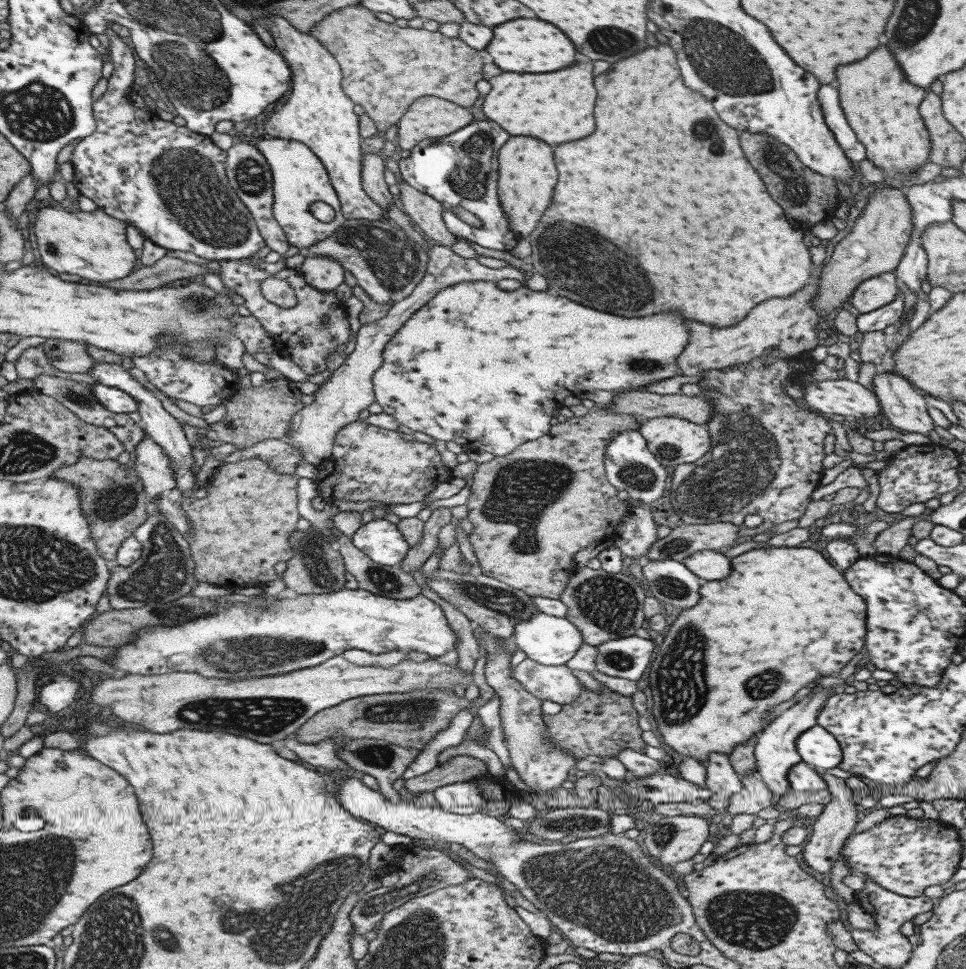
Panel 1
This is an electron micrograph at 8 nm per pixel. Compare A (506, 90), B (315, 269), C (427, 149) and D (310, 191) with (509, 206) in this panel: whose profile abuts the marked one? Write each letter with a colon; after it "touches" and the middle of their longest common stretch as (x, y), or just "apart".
A: touches (533, 137)
B: apart
C: touches (496, 192)
D: apart

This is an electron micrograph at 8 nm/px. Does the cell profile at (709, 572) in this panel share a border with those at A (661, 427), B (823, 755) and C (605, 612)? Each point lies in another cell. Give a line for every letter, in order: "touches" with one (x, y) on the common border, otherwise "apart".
A: apart
B: apart
C: apart

